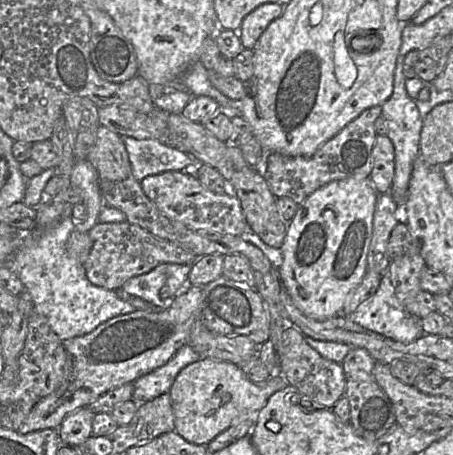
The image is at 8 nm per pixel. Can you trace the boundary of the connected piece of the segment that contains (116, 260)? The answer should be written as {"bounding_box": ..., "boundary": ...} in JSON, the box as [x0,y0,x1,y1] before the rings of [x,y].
{"bounding_box":[83,221,198,290],"boundary":[[[127,221],[112,223],[97,223],[88,234],[92,240],[92,248],[88,258],[83,263],[88,280],[107,290],[121,288],[134,276],[150,272],[162,263],[192,265],[198,257],[179,245],[152,235],[147,230]]]}

